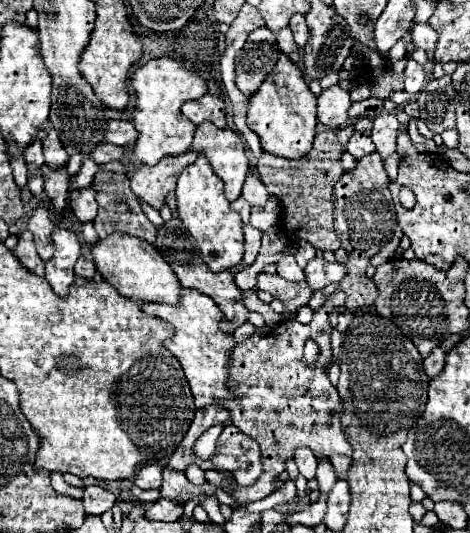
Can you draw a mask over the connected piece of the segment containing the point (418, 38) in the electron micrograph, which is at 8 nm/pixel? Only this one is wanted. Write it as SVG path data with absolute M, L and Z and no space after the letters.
M415 23L411 29L411 41L415 47L421 47L429 53L429 61L433 61L433 49L437 45L437 33L427 23Z

